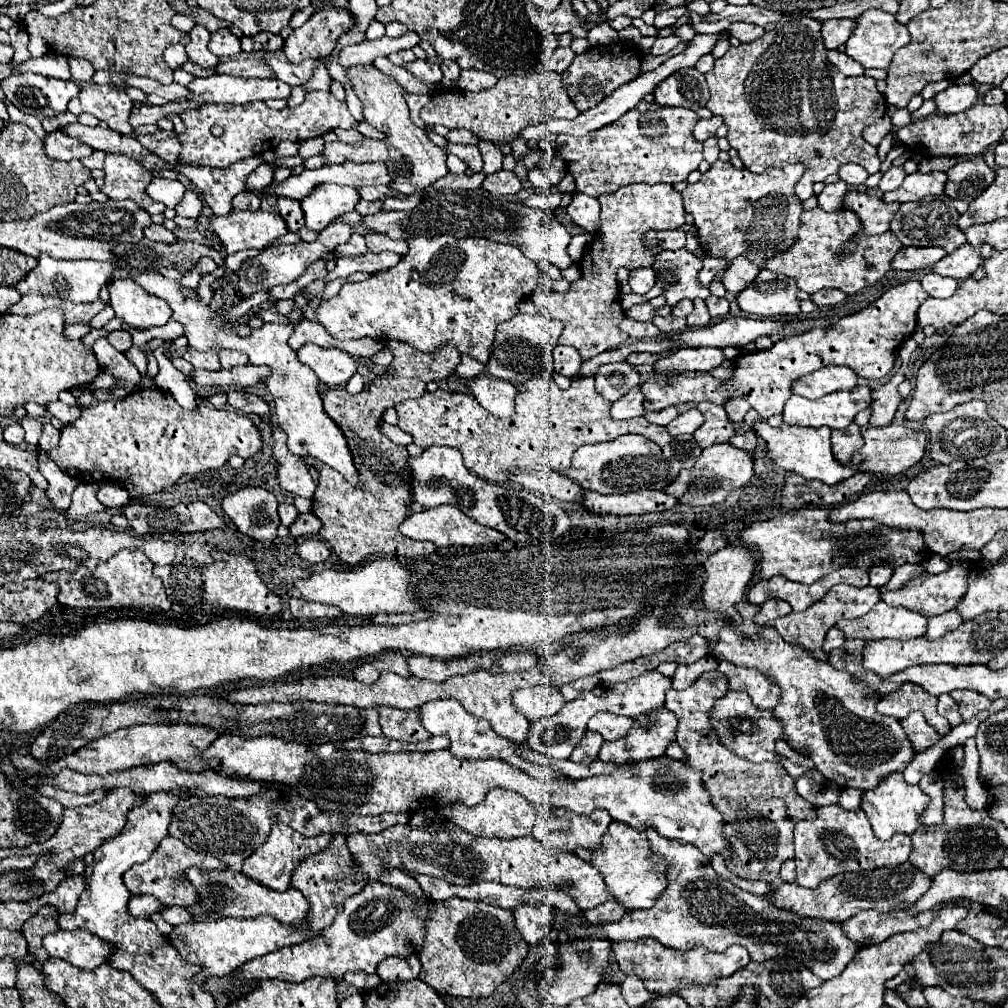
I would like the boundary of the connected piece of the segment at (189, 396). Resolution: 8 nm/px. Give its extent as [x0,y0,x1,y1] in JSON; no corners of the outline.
[153,340,197,409]

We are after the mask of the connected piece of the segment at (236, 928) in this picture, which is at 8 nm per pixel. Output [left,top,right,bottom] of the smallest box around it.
[169,917,305,983]

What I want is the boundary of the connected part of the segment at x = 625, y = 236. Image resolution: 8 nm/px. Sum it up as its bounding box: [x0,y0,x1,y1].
[545,183,685,359]

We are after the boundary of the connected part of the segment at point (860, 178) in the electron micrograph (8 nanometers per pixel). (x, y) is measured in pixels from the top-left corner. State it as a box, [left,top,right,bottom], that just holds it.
[837,163,869,187]

